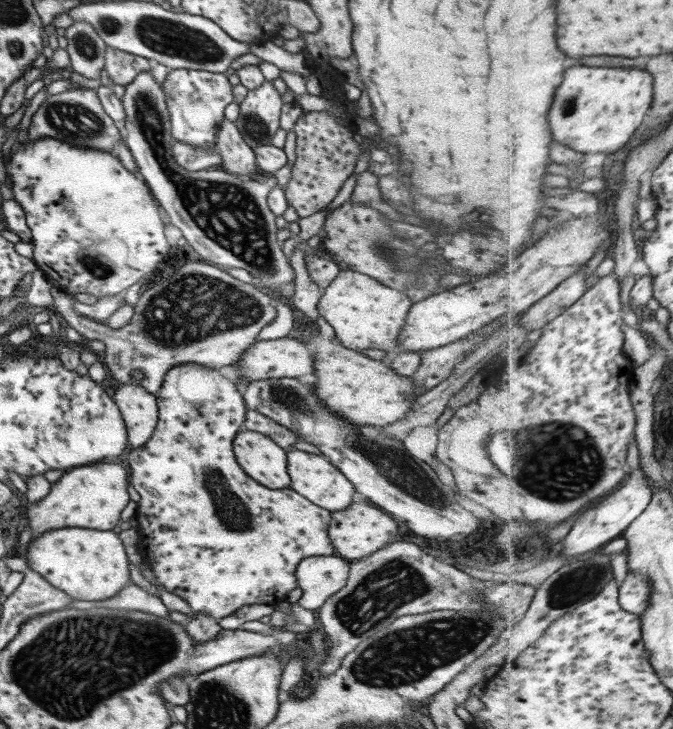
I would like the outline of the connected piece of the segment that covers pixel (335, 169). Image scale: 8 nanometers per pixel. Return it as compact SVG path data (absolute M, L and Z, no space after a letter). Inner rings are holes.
M326 111L303 112L293 131L296 133L296 160L292 177L284 190L287 203L295 208L300 219L304 219L326 208L338 196L366 145L362 136L356 135L337 116Z

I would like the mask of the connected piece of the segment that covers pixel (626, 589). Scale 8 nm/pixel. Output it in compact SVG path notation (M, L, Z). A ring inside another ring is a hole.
M631 572L620 586L620 606L642 616L651 605L653 586L645 574Z

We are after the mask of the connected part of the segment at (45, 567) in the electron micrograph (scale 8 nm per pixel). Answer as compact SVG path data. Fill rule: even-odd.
M86 528L50 530L32 538L26 553L27 564L52 586L63 590L75 600L87 600L99 605L131 584L129 560L118 536L113 531Z

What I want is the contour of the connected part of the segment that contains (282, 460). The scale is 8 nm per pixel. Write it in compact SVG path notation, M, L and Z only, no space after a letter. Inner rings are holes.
M243 429L233 440L238 465L251 479L272 490L291 488L287 451L258 432Z

